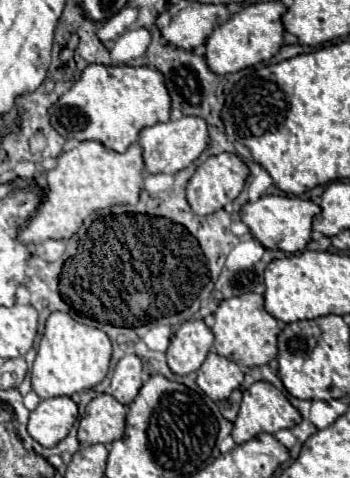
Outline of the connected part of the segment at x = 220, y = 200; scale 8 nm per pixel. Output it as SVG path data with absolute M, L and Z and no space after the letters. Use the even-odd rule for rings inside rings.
M221 152L217 156L209 156L201 166L197 166L195 174L187 182L187 202L189 202L191 210L199 216L213 214L217 210L221 210L227 202L231 202L239 196L239 192L243 190L247 174L249 174L249 170L237 154Z

